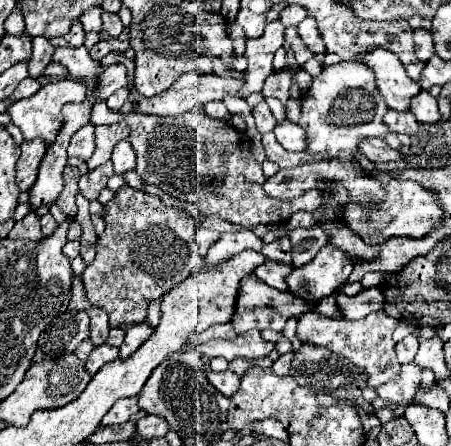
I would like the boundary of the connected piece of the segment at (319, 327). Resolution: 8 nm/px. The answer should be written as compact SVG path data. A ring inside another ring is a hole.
M383 310L373 312L364 320L330 320L316 312L306 312L298 318L298 338L302 342L312 342L332 350L334 354L352 360L356 366L362 366L368 376L368 386L378 388L386 380L392 380L400 372L400 362L394 352L392 332L396 330L398 320L384 314Z

